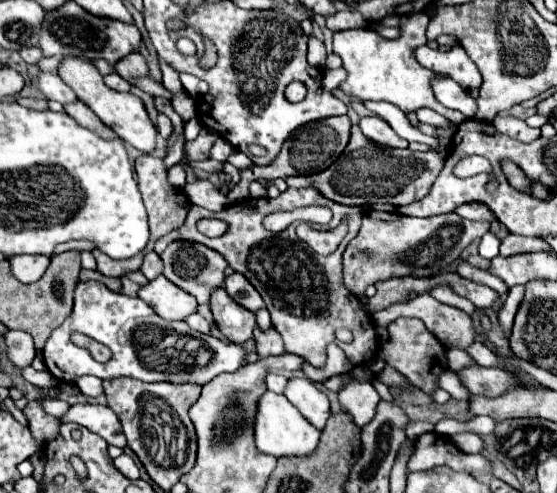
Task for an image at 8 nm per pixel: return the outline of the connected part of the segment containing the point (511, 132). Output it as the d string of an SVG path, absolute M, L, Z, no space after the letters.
M494 117L492 125L496 127L498 133L504 133L508 137L514 137L518 141L524 141L524 143L530 143L534 139L540 137L540 129L532 129L528 127L522 119L516 119L516 117Z

